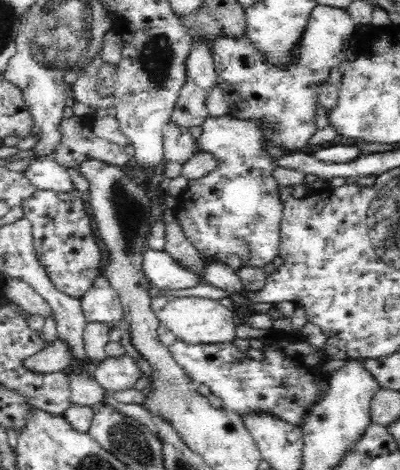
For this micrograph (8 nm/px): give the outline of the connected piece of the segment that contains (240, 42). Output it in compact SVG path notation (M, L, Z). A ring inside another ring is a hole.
M318 4L295 46L295 57L285 67L266 61L264 52L254 47L248 35L240 38L222 33L213 40L217 85L222 89L229 112L242 120L254 120L268 129L268 140L290 151L302 150L318 130L316 106L318 88L328 82L334 66L345 60L344 44L353 41L360 26L346 9Z

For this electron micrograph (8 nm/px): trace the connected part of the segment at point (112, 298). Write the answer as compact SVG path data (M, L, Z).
M98 274L94 284L80 298L86 322L98 321L116 327L123 322L120 297L104 274Z

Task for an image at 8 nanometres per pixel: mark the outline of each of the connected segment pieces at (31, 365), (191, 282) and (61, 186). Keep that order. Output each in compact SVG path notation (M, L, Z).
M57 339L52 345L30 356L24 362L24 367L38 374L48 374L48 372L67 371L74 362L71 347L66 342Z
M148 248L142 258L144 275L155 290L185 290L203 284L196 272L183 268L168 252Z
M34 157L25 163L28 169L23 169L24 176L40 190L55 190L56 192L72 192L74 185L68 169L54 157Z

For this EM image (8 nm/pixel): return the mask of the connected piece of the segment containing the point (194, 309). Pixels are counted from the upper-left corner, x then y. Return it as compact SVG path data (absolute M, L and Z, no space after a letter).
M194 296L174 297L157 313L161 325L187 344L226 344L236 338L236 321L234 311L212 300Z

